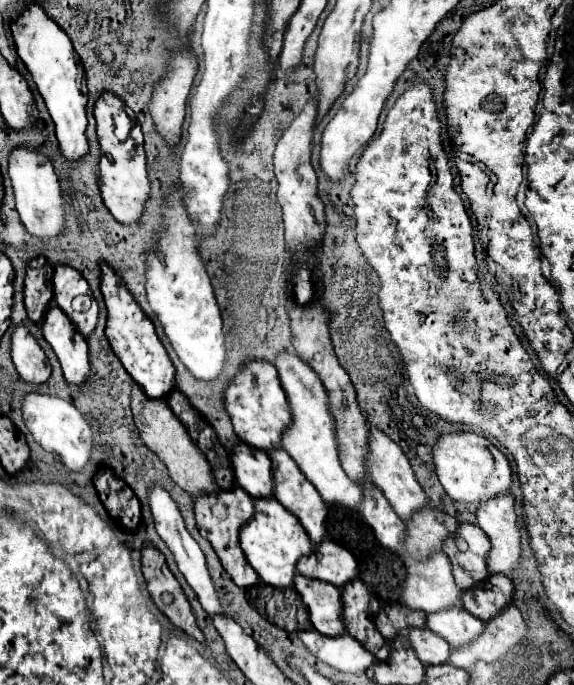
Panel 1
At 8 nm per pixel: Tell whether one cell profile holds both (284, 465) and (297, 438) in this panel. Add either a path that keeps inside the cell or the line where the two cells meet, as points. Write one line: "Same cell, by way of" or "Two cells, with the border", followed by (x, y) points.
Two cells, with the border (283, 449), (296, 462), (305, 479), (312, 483), (312, 486), (314, 486), (322, 500), (329, 507)

